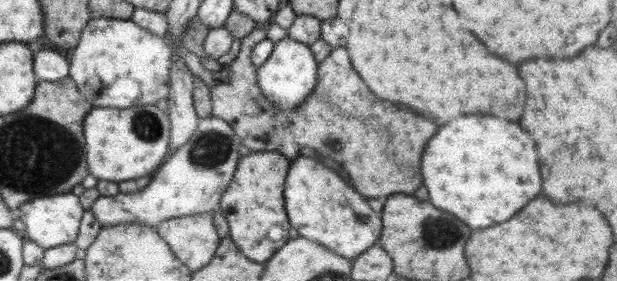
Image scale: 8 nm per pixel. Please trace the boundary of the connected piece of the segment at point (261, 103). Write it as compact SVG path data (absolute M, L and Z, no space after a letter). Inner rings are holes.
M256 26L248 36L237 42L235 59L230 64L222 66L220 71L200 70L198 62L194 62L191 73L208 87L211 96L212 115L228 122L228 125L234 129L235 135L240 139L241 144L247 146L252 152L278 151L293 160L298 158L298 150L304 146L318 150L322 156L328 156L330 160L338 162L346 170L346 174L352 180L352 186L362 196L384 200L398 193L414 195L414 192L422 184L422 176L420 176L422 152L438 128L422 116L398 110L396 106L392 108L392 102L378 100L368 90L368 86L362 82L362 78L352 70L350 54L346 52L346 47L332 49L330 54L318 63L316 84L302 104L292 110L279 110L273 102L270 102L261 93L257 84L257 67L250 60L254 46L265 38L266 27L260 29ZM392 150L394 150L394 162L398 164L394 170L398 174L392 172Z

